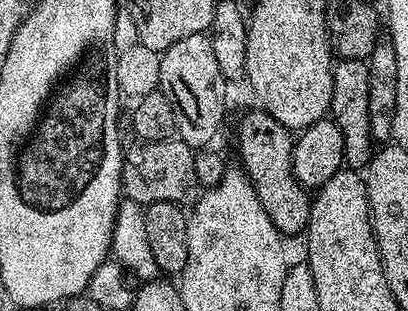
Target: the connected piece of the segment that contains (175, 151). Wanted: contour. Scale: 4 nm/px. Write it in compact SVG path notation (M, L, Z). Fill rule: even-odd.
M136 136L130 137L121 151L121 188L130 202L175 202L185 204L198 189L195 176L195 150L180 140L145 142Z

